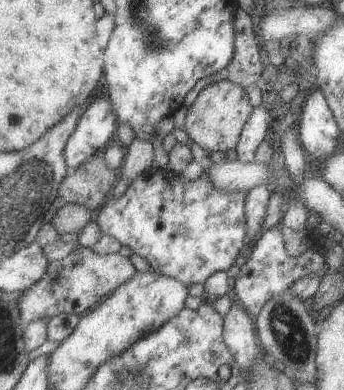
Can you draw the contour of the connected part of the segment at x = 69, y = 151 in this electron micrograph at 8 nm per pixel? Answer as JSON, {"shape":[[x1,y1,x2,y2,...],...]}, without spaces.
{"shape":[[105,88,92,94,79,118,77,130,64,148,64,160,71,171,101,151,109,138,115,138,117,124]]}

